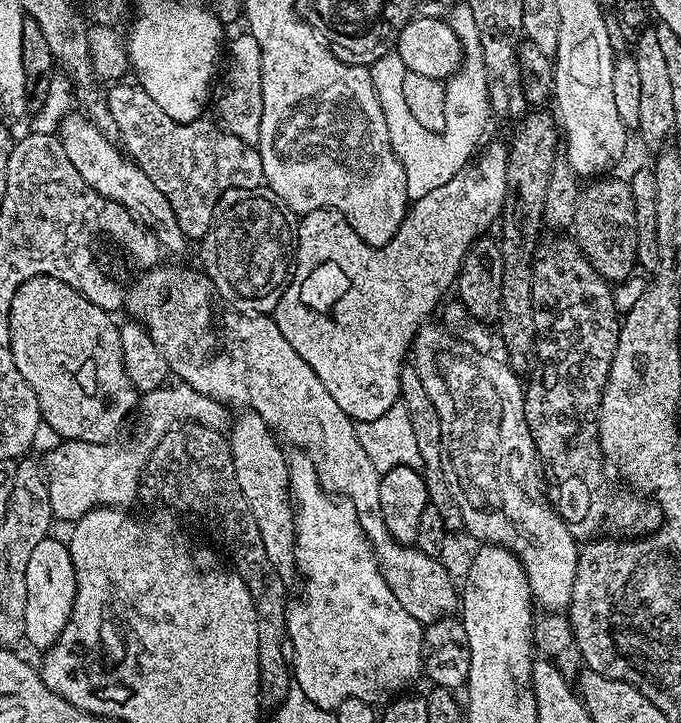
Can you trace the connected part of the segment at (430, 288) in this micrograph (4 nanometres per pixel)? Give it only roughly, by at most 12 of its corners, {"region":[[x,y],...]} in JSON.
{"region":[[507,143],[381,248],[294,228],[274,319],[352,421],[400,400],[421,324],[499,221]]}

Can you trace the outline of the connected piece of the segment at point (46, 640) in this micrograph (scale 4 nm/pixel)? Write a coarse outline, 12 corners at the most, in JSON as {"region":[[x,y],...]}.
{"region":[[38,542],[26,562],[24,640],[51,648],[70,618],[67,543]]}

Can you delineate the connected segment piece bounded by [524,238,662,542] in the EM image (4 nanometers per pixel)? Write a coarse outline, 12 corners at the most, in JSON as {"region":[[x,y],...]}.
{"region":[[572,238],[535,269],[524,413],[577,541],[660,528],[612,488],[598,410],[622,323]]}

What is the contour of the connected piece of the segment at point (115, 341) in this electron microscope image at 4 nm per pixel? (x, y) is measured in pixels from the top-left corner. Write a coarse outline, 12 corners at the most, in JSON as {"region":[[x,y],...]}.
{"region":[[18,286],[14,366],[61,441],[115,441],[138,393],[113,313]]}

